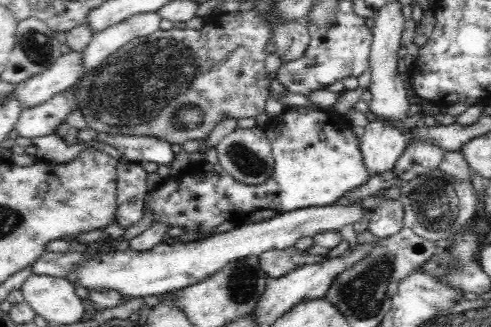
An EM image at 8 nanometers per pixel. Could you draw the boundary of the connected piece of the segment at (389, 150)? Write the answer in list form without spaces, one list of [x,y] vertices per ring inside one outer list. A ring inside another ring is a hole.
[[[368,120],[366,132],[360,138],[362,159],[366,162],[369,176],[393,170],[398,158],[407,148],[405,134],[384,120]]]

